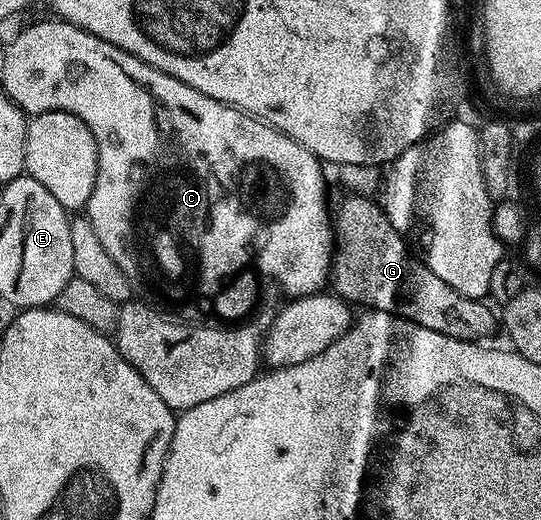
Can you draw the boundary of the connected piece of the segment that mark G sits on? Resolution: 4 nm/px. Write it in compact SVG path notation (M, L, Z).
M347 194L346 200L335 210L332 215L332 258L330 261L329 286L333 294L339 295L351 305L371 311L383 311L389 315L399 315L401 319L406 319L416 325L424 325L424 329L436 329L436 333L444 333L448 337L457 339L468 339L471 341L486 341L490 334L500 323L499 316L495 308L489 302L464 297L452 289L432 269L428 269L426 264L413 250L406 248L403 232L397 231L388 221L388 217L382 212L381 202L365 195Z

